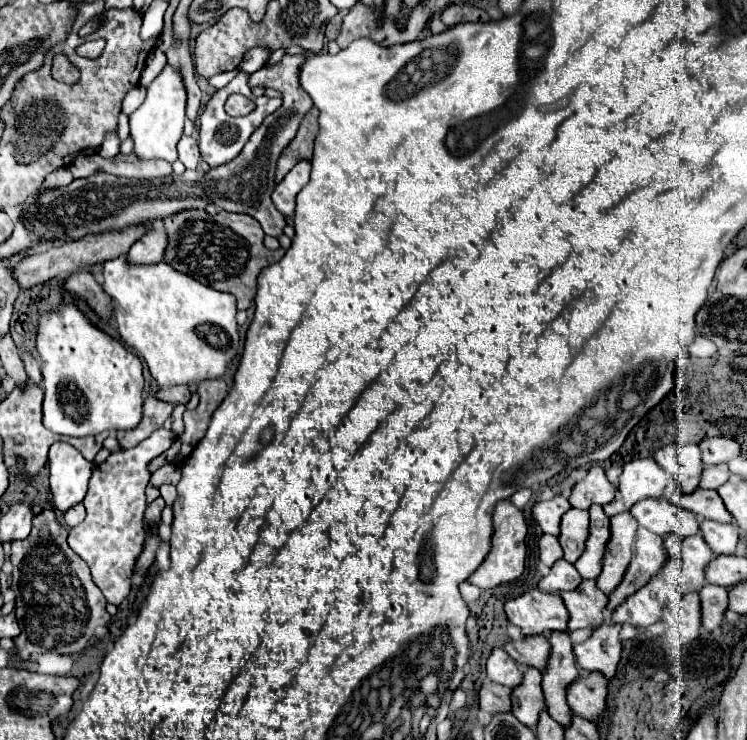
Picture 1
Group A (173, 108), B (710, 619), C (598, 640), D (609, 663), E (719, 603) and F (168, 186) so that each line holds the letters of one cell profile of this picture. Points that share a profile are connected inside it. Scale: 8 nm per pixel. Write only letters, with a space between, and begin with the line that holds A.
A
B E
C D
F

